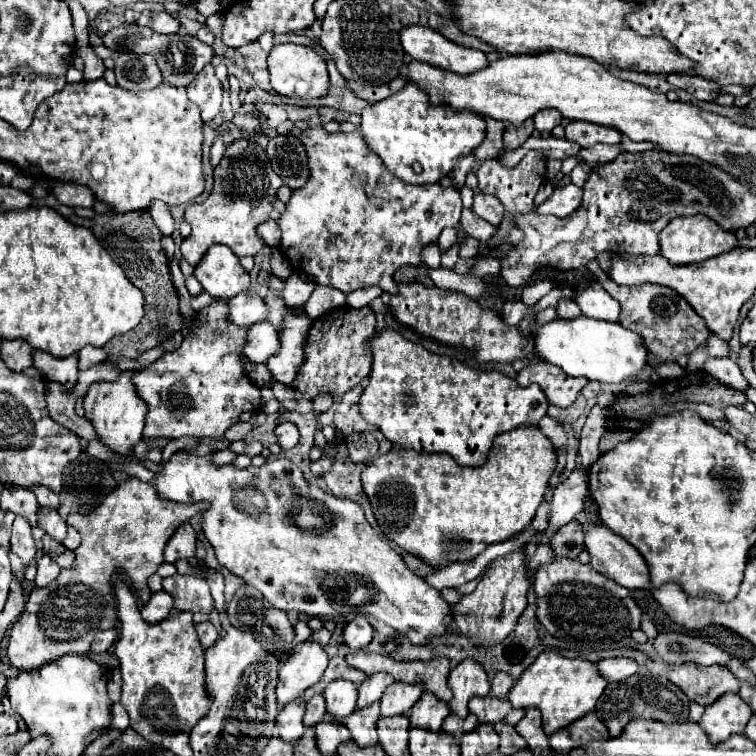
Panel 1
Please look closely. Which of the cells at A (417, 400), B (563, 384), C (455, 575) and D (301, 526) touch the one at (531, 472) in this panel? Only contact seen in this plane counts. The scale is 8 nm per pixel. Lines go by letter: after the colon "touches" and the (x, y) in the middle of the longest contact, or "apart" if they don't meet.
A: touches (455, 459)
B: apart
C: touches (452, 562)
D: touches (385, 537)

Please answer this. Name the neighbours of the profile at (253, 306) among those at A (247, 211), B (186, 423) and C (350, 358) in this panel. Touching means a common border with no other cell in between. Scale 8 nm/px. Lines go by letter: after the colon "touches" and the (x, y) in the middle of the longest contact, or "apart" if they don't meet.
A: apart
B: touches (230, 321)
C: apart

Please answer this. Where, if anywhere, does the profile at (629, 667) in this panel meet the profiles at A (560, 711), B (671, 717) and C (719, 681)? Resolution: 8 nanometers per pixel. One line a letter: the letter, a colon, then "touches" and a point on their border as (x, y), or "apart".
A: touches (601, 673)
B: touches (624, 679)
C: apart

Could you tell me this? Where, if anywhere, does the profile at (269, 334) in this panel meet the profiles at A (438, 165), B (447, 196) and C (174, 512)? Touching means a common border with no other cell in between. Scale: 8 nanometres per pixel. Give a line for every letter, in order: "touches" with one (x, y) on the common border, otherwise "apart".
A: apart
B: apart
C: apart

